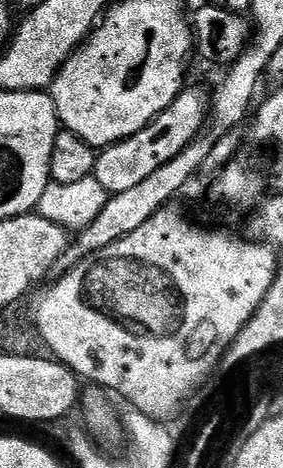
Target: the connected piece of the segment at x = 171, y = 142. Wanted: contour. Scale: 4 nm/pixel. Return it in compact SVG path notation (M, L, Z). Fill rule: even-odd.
M184 88L183 92L165 107L150 121L141 131L129 135L125 140L117 142L116 145L106 146L95 158L94 176L108 193L120 193L129 191L129 187L137 187L137 183L149 179L157 167L165 167L177 155L191 144L206 125L209 116L209 97L199 89Z

